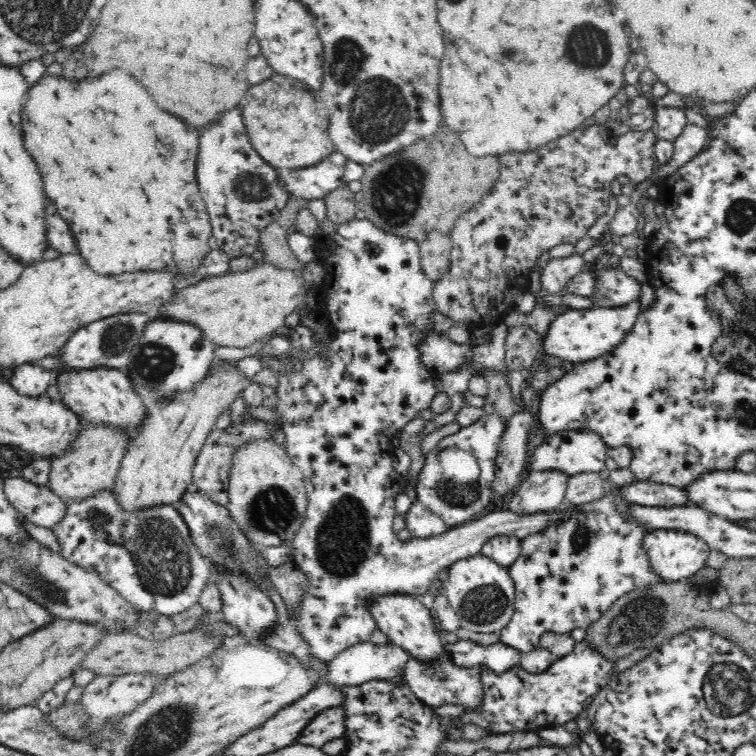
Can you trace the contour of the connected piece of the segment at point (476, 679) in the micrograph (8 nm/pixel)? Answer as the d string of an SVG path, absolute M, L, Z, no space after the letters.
M410 657L405 666L405 680L409 684L410 691L418 700L429 707L442 706L442 704L462 704L466 709L480 706L484 683L481 679L482 664L476 666L456 666L450 660L440 661L433 667Z

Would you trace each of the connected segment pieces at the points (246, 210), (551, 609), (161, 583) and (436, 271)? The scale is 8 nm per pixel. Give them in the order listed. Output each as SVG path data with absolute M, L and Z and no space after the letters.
M234 108L226 112L220 120L206 126L199 138L198 162L196 162L196 180L200 194L206 204L206 210L213 231L213 242L218 248L224 250L230 257L250 255L259 248L259 236L261 230L274 222L282 209L292 200L288 191L284 191L276 177L277 170L268 166L250 146L250 140L246 136L246 128L242 124L242 110Z
M609 491L607 494L604 494L604 496L600 496L600 498L596 498L596 500L590 500L590 502L586 502L586 504L563 503L559 509L556 509L558 513L560 511L566 513L566 516L562 516L562 520L556 520L556 522L548 524L544 530L534 532L534 534L530 534L526 536L526 538L521 539L522 555L518 557L518 560L516 560L514 564L511 564L508 567L508 572L515 584L514 612L510 622L498 632L498 640L500 643L511 646L522 654L539 648L539 640L544 633L570 634L574 628L582 628L582 630L586 631L587 628L591 624L594 624L594 622L596 622L620 597L631 593L633 590L650 588L660 582L659 576L651 567L651 562L648 558L648 553L646 553L646 549L644 549L643 543L645 536L649 532L652 532L653 529L650 526L638 522L633 516L631 516L631 514L629 514L630 505L632 505L632 502L623 498L621 494Z
M102 488L88 498L70 498L64 501L66 512L50 531L58 542L60 554L72 564L98 573L106 584L118 591L126 601L138 610L154 612L167 617L184 612L198 602L200 592L210 580L211 561L204 557L193 541L190 529L182 518L177 504L156 504L136 510L124 510L117 494L110 488Z
M434 229L418 242L422 269L426 277L433 282L449 272L453 244L448 236Z

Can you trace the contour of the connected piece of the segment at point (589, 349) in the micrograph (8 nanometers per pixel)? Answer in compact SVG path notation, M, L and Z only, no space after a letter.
M640 297L622 307L561 310L550 324L541 350L570 363L583 363L604 356L624 341L641 311Z

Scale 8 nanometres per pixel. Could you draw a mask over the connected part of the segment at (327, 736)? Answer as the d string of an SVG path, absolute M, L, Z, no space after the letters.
M343 707L327 708L319 712L300 733L298 743L322 749L332 740L345 736L346 713Z

